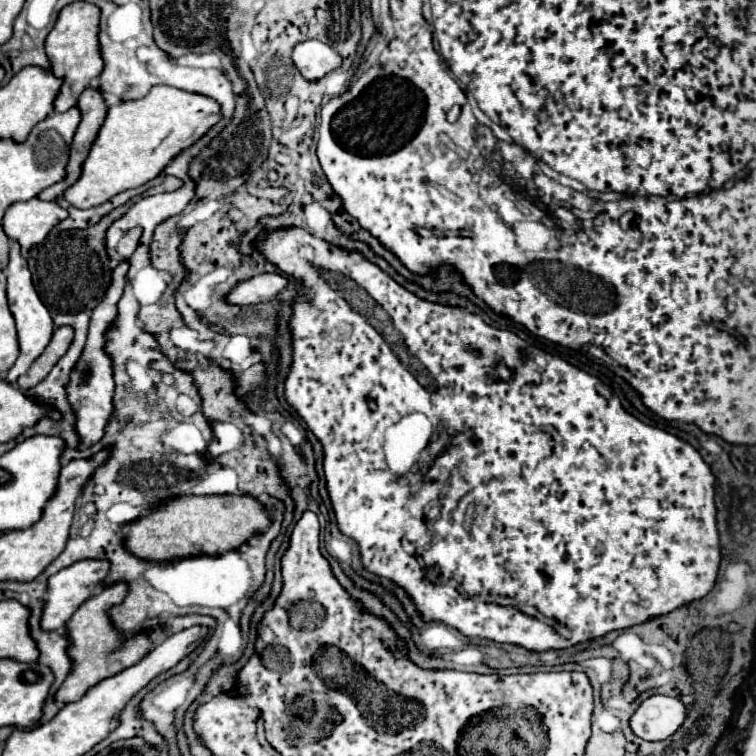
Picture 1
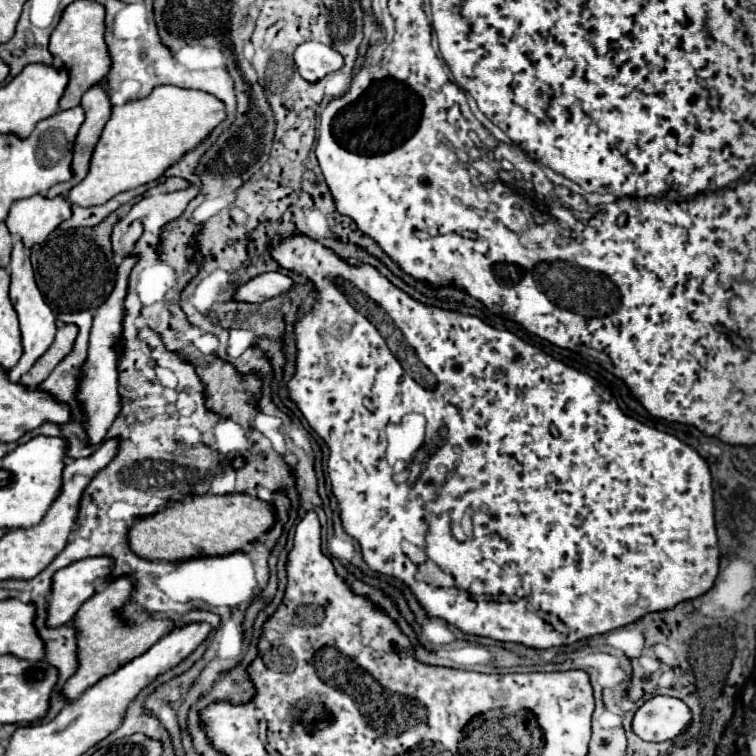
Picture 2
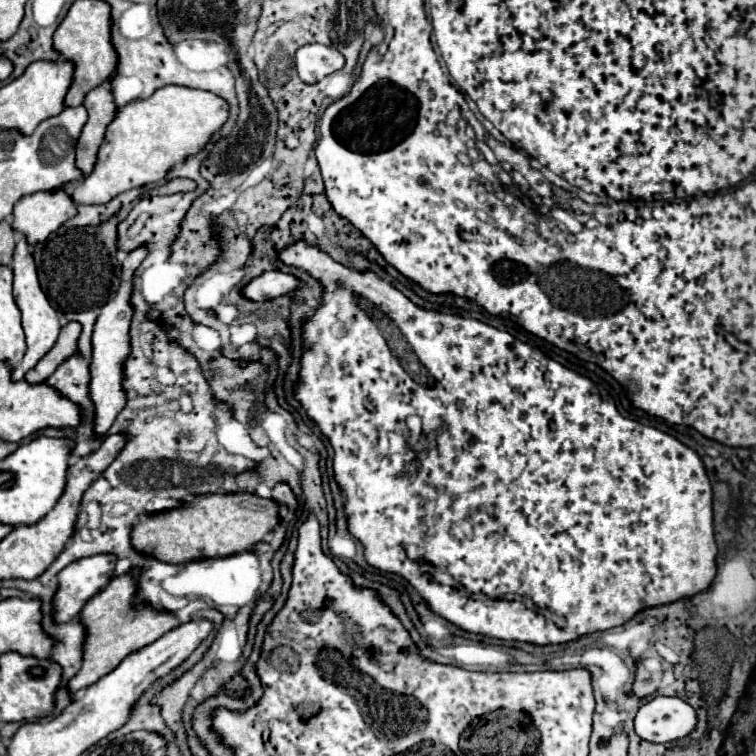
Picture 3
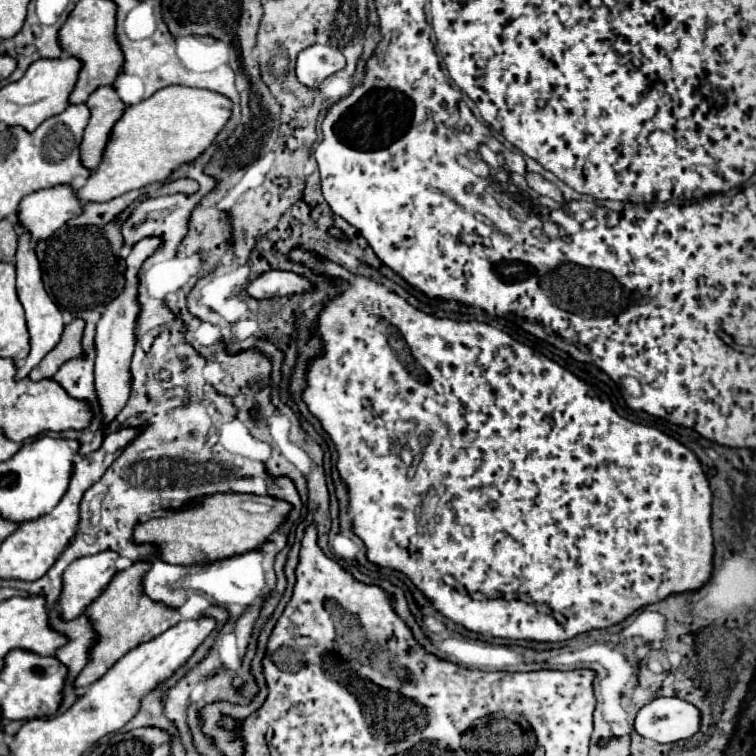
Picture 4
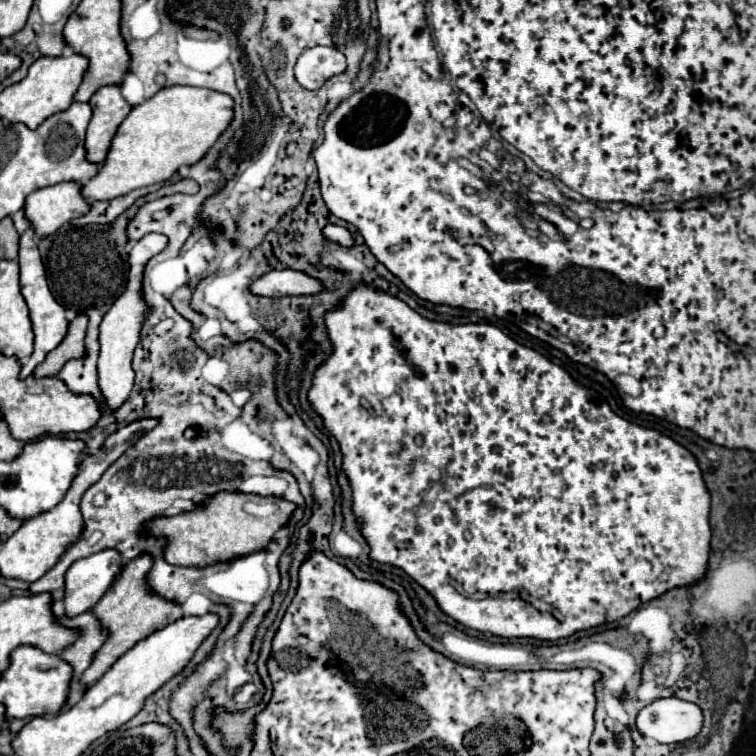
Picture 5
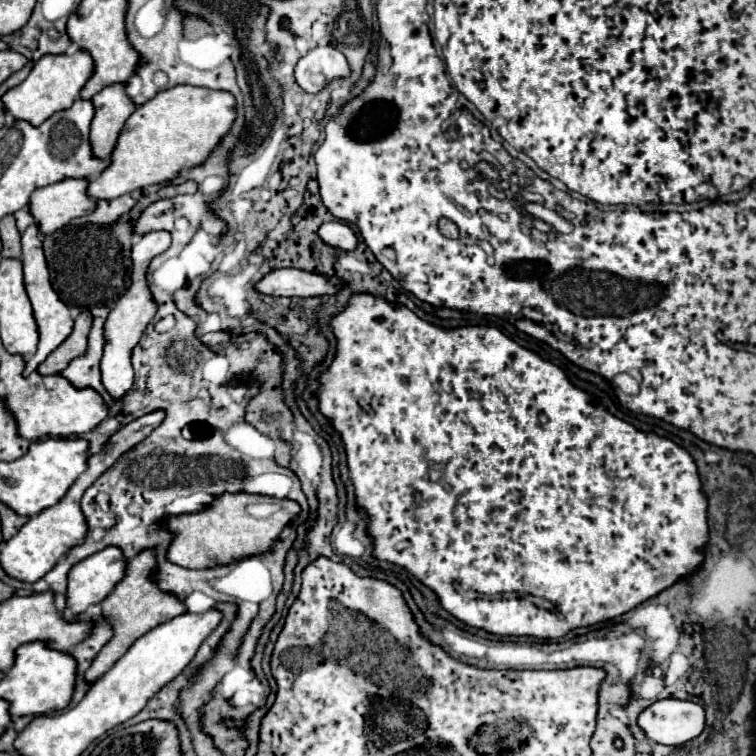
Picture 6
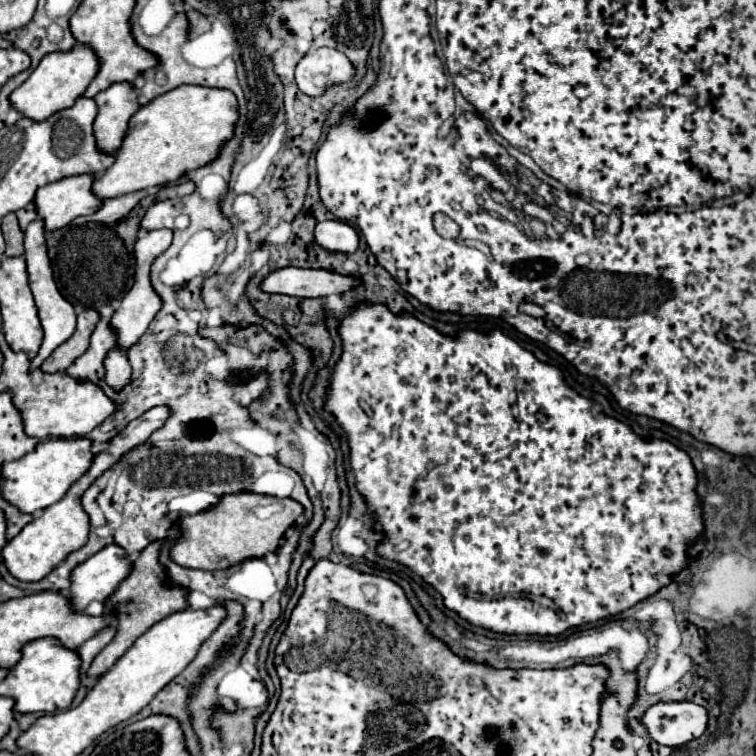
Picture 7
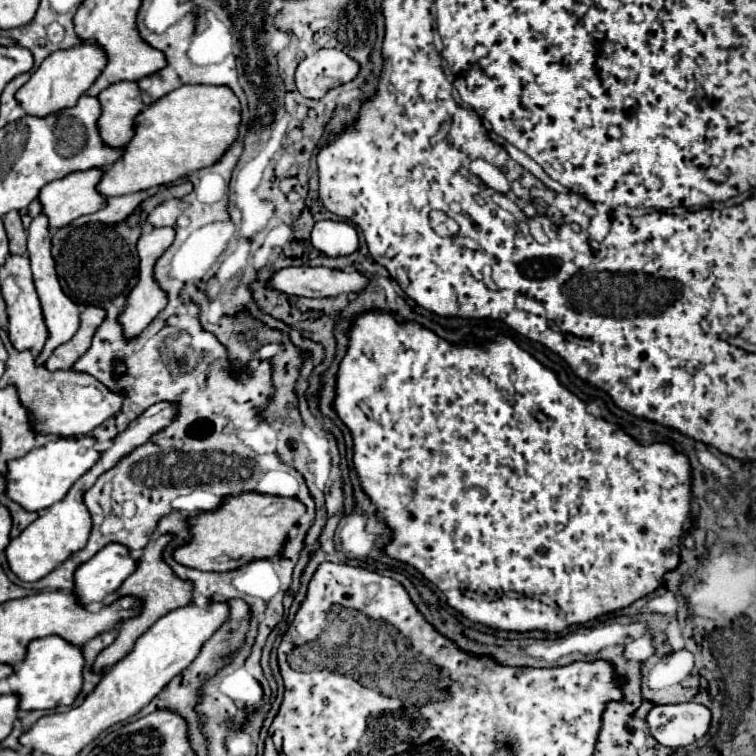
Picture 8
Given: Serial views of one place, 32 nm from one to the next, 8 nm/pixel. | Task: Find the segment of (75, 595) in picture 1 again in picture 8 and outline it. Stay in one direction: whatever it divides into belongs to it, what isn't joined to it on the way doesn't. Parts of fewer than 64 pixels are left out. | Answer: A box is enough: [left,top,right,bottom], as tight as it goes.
[74,544,136,606]

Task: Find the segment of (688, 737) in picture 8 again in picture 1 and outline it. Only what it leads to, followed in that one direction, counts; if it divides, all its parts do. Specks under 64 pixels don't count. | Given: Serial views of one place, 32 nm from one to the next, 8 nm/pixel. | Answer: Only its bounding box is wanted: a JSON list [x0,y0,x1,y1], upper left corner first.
[630,694,686,740]

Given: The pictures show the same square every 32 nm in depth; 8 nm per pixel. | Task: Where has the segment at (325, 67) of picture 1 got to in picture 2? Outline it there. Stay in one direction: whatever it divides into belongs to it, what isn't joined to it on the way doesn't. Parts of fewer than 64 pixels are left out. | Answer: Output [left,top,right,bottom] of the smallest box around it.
[294,42,344,82]

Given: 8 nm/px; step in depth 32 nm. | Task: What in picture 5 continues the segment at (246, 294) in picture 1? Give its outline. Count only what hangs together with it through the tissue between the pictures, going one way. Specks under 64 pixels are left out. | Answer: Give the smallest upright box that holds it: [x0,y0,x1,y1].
[250,270,322,296]

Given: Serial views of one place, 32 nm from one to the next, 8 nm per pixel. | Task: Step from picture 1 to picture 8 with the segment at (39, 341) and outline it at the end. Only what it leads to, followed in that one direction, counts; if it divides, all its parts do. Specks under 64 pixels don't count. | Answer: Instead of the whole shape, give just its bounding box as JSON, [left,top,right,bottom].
[26,214,80,364]

